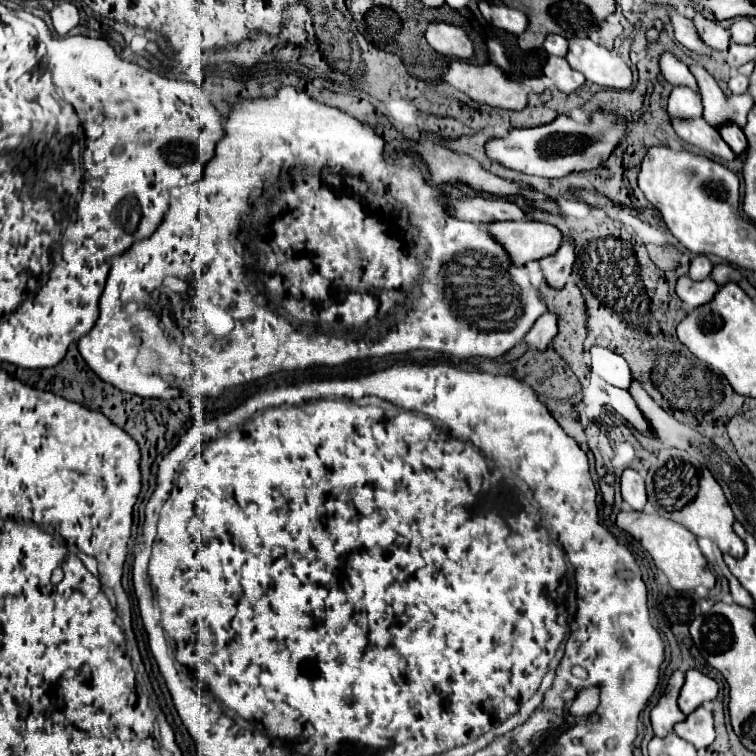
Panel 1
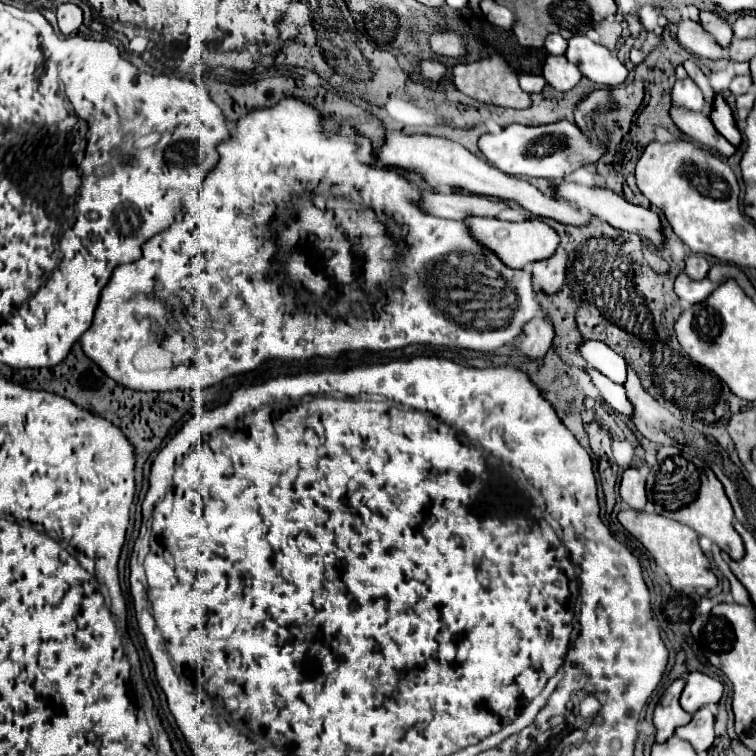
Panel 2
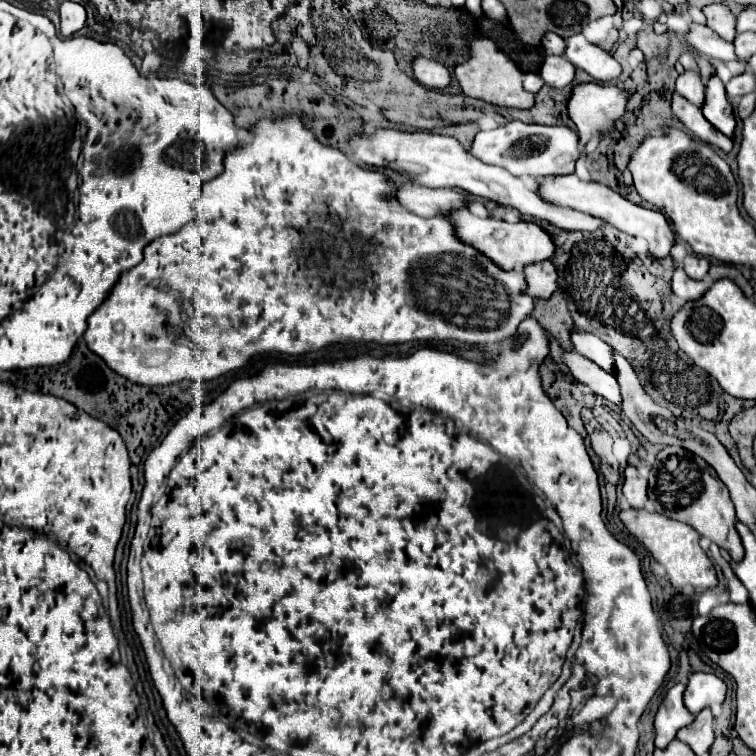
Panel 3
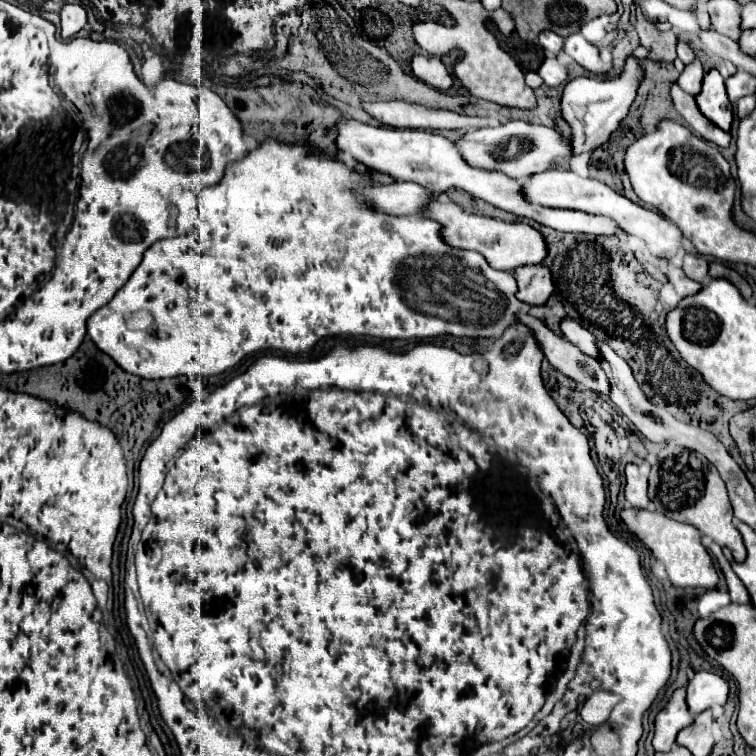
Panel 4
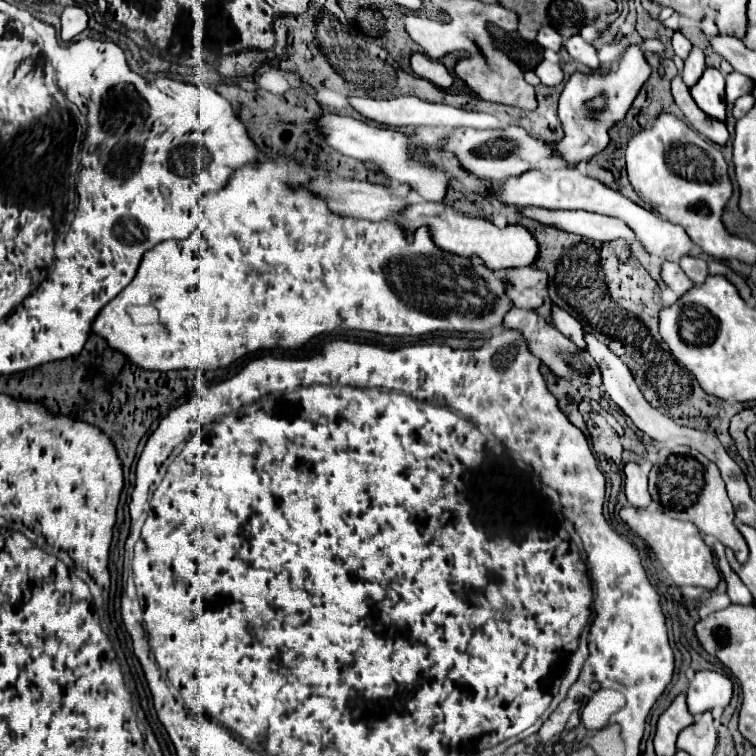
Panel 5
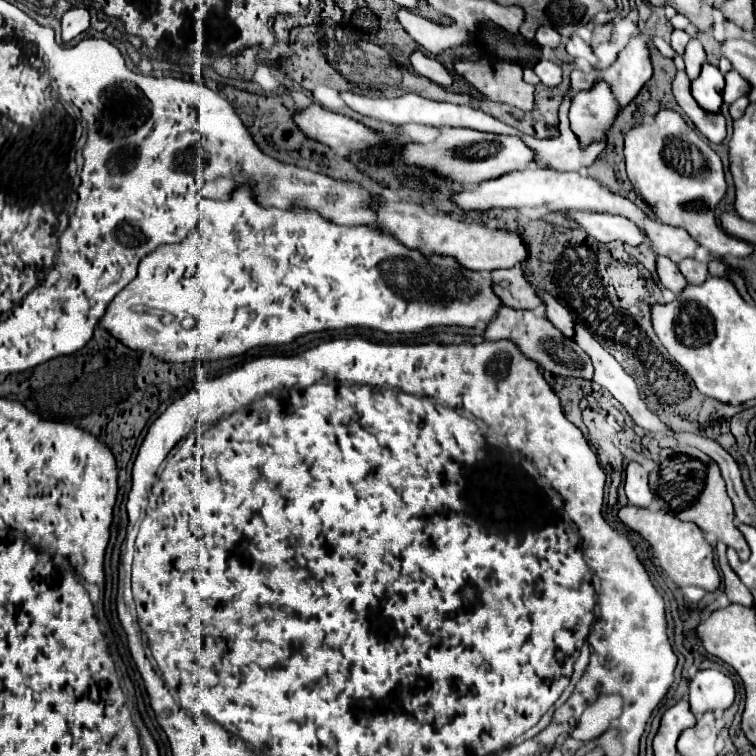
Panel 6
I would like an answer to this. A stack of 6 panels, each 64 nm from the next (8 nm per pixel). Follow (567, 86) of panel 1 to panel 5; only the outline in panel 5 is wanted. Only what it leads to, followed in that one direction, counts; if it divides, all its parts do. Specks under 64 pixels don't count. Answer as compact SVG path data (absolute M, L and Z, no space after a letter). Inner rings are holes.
M542 60L534 68L534 72L540 78L540 82L546 84L546 86L558 86L564 80L564 72L562 72L560 64L558 62L552 62L552 60Z

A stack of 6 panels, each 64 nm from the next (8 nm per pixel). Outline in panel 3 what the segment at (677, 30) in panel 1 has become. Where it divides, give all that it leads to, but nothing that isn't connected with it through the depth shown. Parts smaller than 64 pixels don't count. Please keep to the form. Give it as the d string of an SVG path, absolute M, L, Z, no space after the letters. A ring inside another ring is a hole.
M694 24L692 30L686 34L686 42L688 46L698 52L698 54L704 54L712 60L740 60L736 54L734 54L734 48L732 48L732 42L728 40L722 40L720 36L716 36L716 32L712 32L712 28L708 26L700 26L700 24Z

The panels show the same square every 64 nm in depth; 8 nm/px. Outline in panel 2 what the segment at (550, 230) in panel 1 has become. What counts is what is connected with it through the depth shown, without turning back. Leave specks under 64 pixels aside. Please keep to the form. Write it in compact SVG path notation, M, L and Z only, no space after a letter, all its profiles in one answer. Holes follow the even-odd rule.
M472 216L472 218L466 218L464 222L468 224L472 238L480 240L480 244L484 244L486 248L492 248L492 252L496 252L496 256L500 256L500 260L504 260L504 264L508 264L508 268L524 268L530 262L544 260L556 252L558 242L560 242L556 232L540 220L504 222L498 218L476 218L476 216Z

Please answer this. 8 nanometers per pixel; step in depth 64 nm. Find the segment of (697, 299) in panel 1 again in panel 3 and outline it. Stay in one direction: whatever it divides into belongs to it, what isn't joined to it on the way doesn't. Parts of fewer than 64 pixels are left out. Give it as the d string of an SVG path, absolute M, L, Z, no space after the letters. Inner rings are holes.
M675 264L676 269L672 274L672 290L676 296L680 296L682 300L696 300L700 298L706 290L708 290L708 282L696 282L692 278L688 278L681 264Z

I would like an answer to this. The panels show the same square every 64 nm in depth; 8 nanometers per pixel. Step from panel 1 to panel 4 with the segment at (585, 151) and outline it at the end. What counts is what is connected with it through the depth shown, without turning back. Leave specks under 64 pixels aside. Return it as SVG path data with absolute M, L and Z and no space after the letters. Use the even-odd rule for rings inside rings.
M508 122L498 128L484 128L484 130L468 130L462 134L462 138L456 142L460 156L476 168L484 170L496 170L504 172L506 176L512 176L514 180L522 180L524 174L538 174L552 164L566 164L572 156L570 140L562 138L554 128L546 126L532 126L528 122Z

